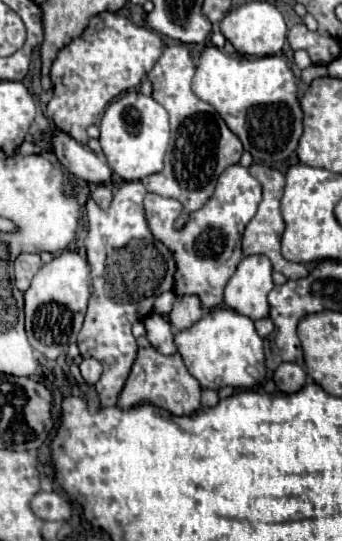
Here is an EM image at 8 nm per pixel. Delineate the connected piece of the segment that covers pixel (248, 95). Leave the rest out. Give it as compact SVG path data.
M215 45L205 47L193 77L193 91L213 105L227 127L241 139L255 163L275 165L287 161L303 133L303 111L297 99L297 83L284 56L231 57Z

